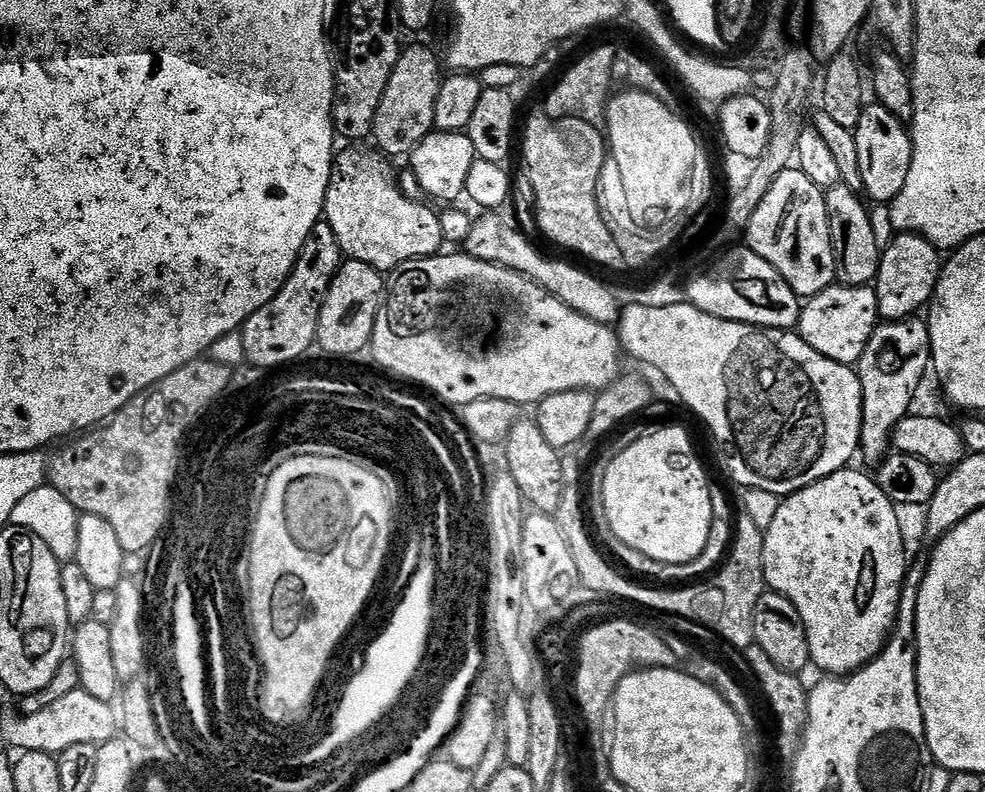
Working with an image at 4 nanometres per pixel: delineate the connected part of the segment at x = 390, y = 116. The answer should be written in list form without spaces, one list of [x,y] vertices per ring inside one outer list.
[[[412,44],[401,51],[398,62],[394,66],[394,74],[390,74],[390,82],[386,82],[386,94],[382,94],[382,102],[378,102],[378,114],[374,114],[374,130],[371,139],[375,147],[389,158],[407,157],[435,129],[435,103],[442,81],[440,74],[442,60],[435,56],[424,44]]]

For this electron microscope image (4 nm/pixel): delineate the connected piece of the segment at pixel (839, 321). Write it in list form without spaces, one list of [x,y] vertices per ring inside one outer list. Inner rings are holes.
[[[834,282],[817,296],[807,297],[800,310],[798,334],[810,347],[818,350],[818,354],[839,364],[856,366],[879,320],[878,298],[872,286],[846,286]]]

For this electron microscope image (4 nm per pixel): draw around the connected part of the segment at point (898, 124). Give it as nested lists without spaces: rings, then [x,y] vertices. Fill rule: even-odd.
[[[879,102],[870,104],[863,109],[854,131],[858,148],[859,173],[862,174],[862,192],[869,201],[877,200],[878,203],[888,206],[900,193],[902,186],[906,186],[906,174],[910,174],[912,161],[912,137],[905,121],[890,114],[886,106],[882,106]]]

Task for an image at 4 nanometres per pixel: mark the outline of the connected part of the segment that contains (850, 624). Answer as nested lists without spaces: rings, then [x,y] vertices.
[[[849,466],[840,469],[839,472],[830,474],[802,490],[793,492],[790,496],[785,496],[780,501],[778,512],[774,517],[774,522],[770,523],[764,534],[764,582],[771,591],[782,594],[798,610],[802,622],[806,626],[806,638],[810,646],[810,661],[821,668],[821,673],[833,676],[847,676],[849,672],[857,672],[870,661],[876,659],[876,655],[884,649],[884,645],[892,629],[896,627],[896,615],[900,612],[900,595],[904,589],[904,577],[908,574],[910,567],[910,555],[904,549],[904,532],[900,529],[900,516],[897,505],[882,494],[882,490],[877,486],[875,479],[864,472],[855,472],[855,467]]]

